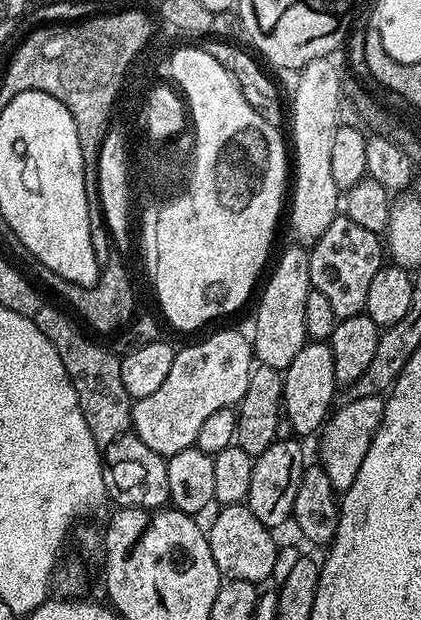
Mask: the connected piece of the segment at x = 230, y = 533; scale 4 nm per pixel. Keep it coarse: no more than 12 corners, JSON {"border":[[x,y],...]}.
{"border":[[223,505],[208,525],[223,579],[262,581],[278,562],[271,527]]}

